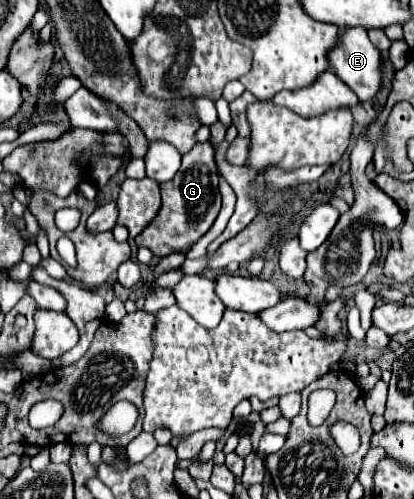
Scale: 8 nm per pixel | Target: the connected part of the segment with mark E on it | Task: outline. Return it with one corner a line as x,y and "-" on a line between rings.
348,27
338,35
338,43
328,51
328,63
334,73
358,95
360,101
368,101
380,87
380,51
370,43
364,27

